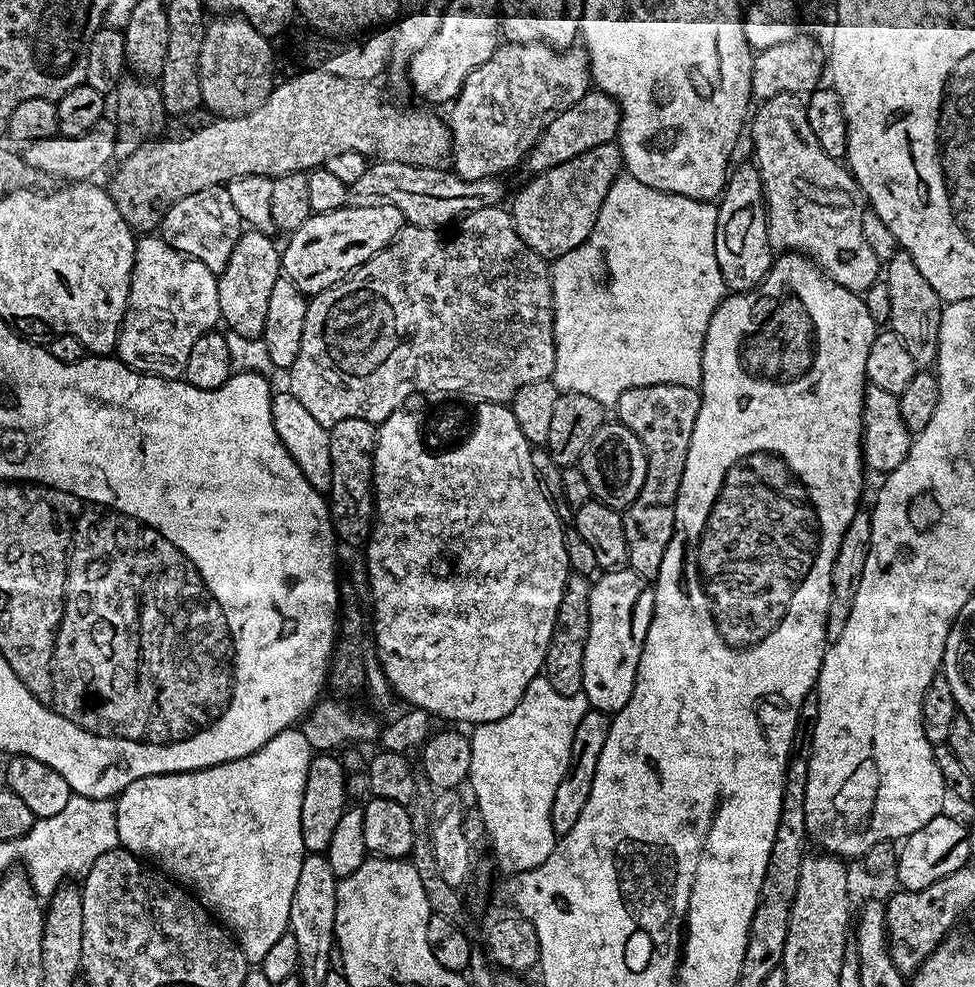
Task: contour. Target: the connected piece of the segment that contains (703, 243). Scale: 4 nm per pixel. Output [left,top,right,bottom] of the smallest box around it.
[551,174,726,406]

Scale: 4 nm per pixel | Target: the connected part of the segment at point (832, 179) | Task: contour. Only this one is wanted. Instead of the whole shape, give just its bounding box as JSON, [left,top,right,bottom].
[750,94,882,294]

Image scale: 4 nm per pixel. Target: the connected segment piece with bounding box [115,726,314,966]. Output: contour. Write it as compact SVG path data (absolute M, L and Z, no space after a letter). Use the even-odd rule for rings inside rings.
M293 726L282 730L274 738L270 738L270 742L266 742L266 746L254 750L254 754L250 754L246 758L222 762L218 766L209 768L199 768L193 772L175 772L174 774L138 778L134 782L130 782L130 786L126 786L126 790L122 790L120 795L115 797L119 847L125 852L131 852L134 856L147 858L163 875L175 880L177 884L191 892L203 908L208 909L213 917L231 933L236 944L242 950L242 954L252 966L260 966L263 958L269 953L269 949L273 948L274 942L277 942L289 931L290 902L294 902L294 890L298 886L298 873L302 871L302 862L306 855L302 842L301 809L307 771L310 770L313 755L314 750L310 746L310 742L306 742L304 731Z

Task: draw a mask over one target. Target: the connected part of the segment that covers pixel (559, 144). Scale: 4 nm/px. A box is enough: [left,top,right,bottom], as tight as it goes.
[526,90,620,173]

